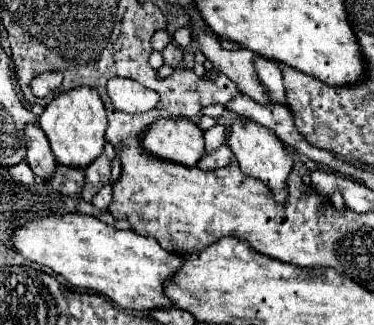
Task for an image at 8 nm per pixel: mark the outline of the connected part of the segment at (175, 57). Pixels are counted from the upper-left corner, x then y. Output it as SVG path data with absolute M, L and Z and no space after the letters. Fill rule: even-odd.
M169 43L169 45L161 51L161 55L163 55L165 65L169 65L169 67L173 67L173 69L177 69L179 63L181 63L181 59L183 59L183 53L181 53L181 49L179 49L175 43Z

